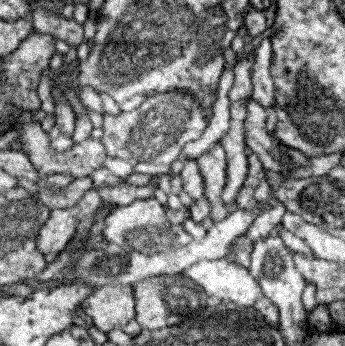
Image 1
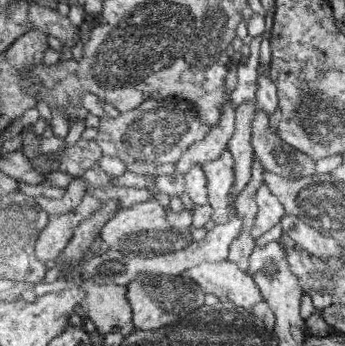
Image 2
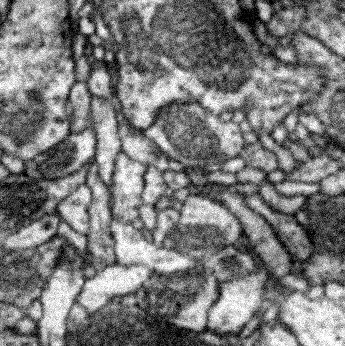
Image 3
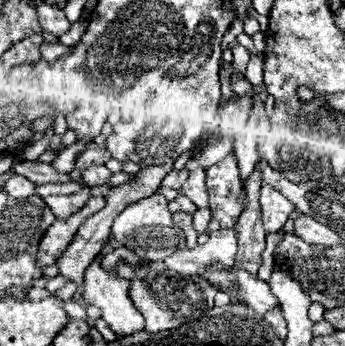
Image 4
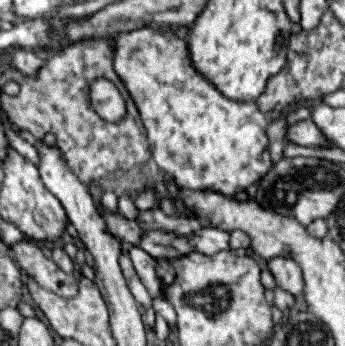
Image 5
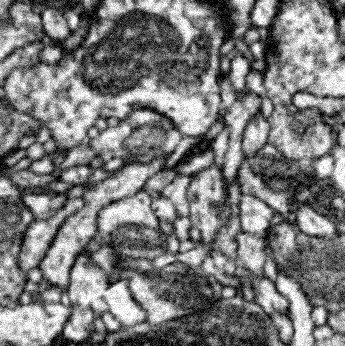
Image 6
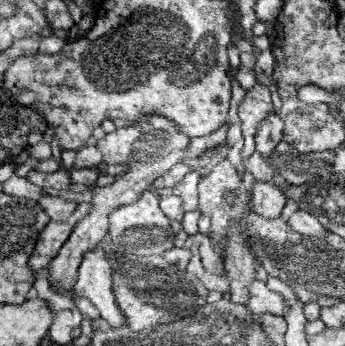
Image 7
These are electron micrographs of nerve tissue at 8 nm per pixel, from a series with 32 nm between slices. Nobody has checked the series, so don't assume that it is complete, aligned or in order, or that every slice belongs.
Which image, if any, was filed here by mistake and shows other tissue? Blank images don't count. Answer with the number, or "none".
5

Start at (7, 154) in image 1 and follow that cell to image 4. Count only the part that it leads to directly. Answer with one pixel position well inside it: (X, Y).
(41, 174)

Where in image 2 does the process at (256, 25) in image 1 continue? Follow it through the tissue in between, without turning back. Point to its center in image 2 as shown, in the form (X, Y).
(257, 26)

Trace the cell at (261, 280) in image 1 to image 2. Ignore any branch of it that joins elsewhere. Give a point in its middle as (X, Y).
(272, 273)

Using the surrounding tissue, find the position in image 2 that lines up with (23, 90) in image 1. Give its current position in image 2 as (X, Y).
(16, 88)

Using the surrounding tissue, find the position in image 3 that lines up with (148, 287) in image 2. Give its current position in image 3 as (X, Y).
(193, 286)

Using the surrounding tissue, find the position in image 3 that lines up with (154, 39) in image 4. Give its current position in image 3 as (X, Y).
(183, 39)

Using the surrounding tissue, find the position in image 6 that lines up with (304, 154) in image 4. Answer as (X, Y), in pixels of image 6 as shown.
(285, 160)

